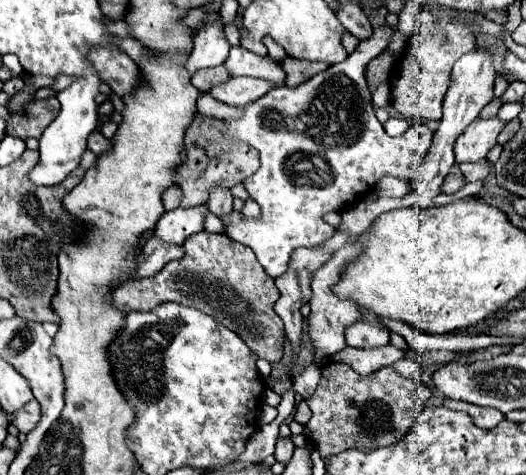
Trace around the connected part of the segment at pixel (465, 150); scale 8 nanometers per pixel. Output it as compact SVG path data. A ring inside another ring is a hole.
M497 116L473 120L455 142L455 160L461 164L485 158L485 154L497 144L497 136L503 128L505 122Z

